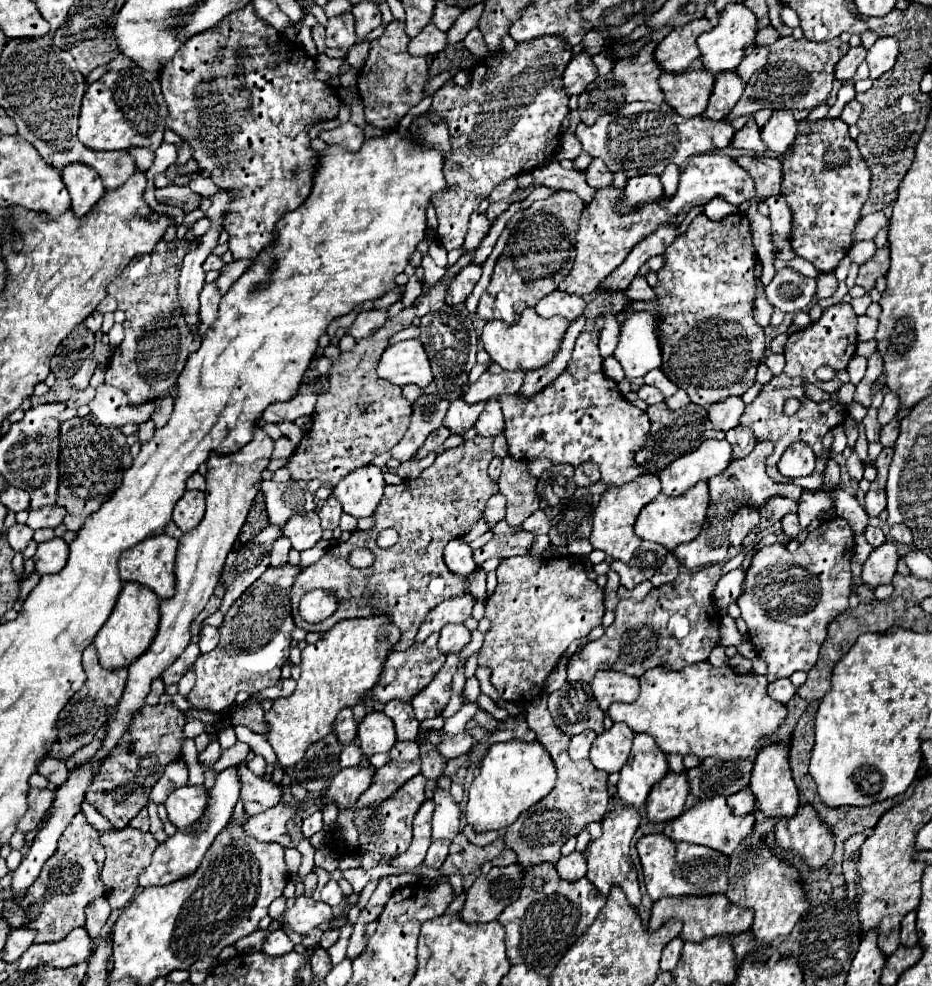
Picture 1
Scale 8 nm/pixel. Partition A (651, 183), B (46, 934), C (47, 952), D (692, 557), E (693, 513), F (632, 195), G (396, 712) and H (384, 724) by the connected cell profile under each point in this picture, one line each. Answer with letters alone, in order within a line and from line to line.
A F
B
C
D
E
G
H

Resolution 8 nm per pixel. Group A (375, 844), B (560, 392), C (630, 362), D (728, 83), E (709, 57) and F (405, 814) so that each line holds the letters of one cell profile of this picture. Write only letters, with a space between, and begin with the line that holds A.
A F
B
C
D
E

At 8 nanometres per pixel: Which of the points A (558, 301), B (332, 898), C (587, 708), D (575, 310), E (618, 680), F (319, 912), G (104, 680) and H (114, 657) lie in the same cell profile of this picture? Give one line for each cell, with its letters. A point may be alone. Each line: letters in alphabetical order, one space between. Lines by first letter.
A D
B
C
E
F
G
H

